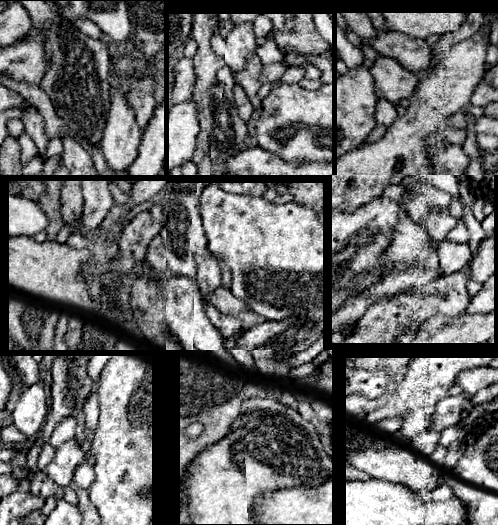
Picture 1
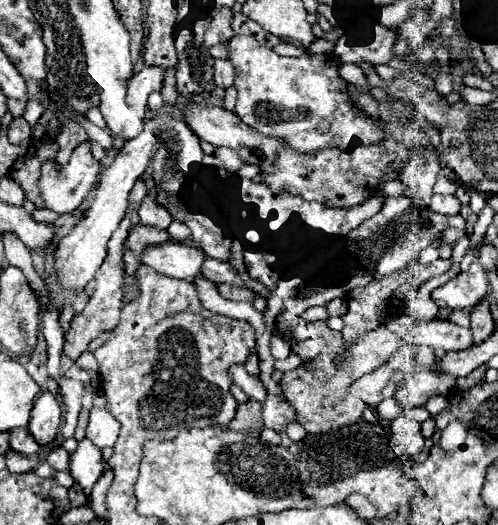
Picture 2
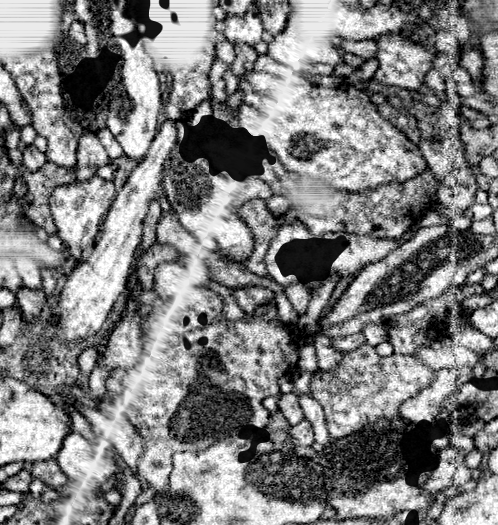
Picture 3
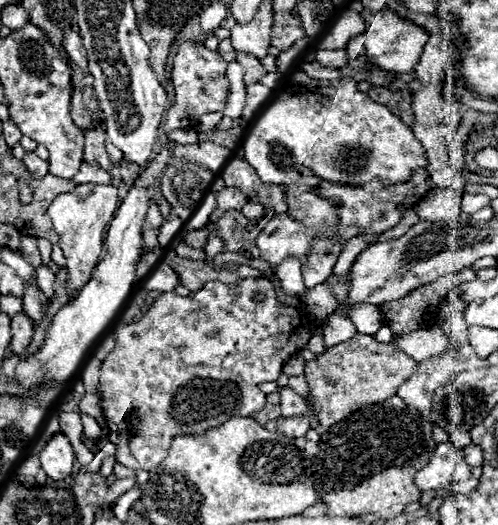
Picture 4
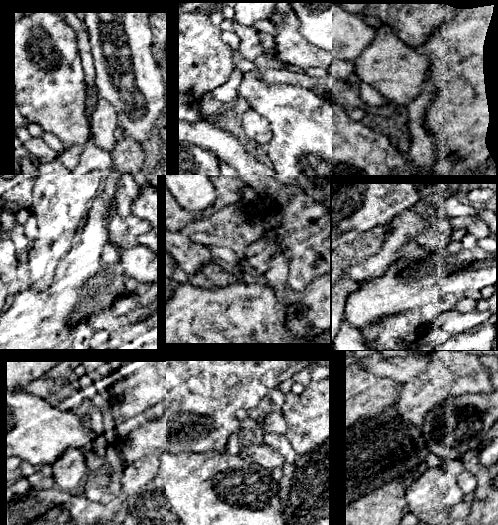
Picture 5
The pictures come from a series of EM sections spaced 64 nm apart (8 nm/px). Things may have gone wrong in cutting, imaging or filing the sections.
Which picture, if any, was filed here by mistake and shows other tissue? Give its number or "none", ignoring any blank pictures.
none

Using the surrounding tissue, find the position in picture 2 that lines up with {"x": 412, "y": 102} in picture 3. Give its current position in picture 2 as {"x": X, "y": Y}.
{"x": 378, "y": 76}

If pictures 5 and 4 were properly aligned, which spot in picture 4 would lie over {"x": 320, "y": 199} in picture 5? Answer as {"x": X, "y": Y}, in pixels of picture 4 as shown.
{"x": 327, "y": 184}

